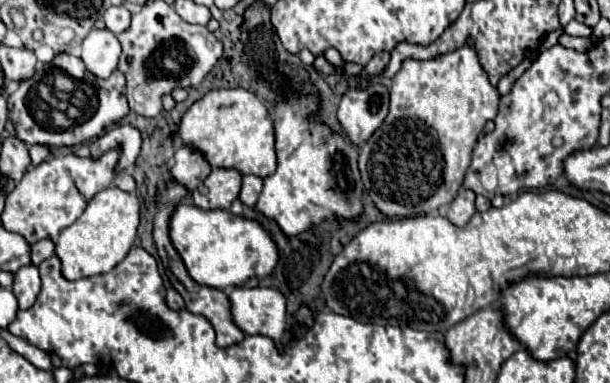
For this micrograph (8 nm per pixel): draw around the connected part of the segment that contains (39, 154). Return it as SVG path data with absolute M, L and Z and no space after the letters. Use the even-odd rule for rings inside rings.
M30 145L30 157L32 157L32 165L38 165L42 161L48 159L50 155L50 147L44 147L44 145Z

